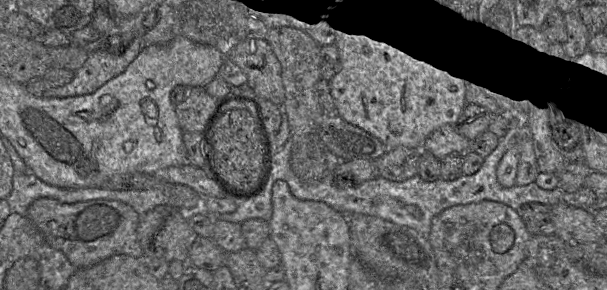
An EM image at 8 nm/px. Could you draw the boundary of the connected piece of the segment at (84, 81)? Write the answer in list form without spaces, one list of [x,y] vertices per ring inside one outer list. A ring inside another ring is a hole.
[[[142,37],[133,42],[122,55],[115,55],[100,49],[89,51],[83,66],[75,71],[70,83],[61,87],[51,87],[42,98],[66,98],[91,94],[110,79],[118,76],[139,55]]]

